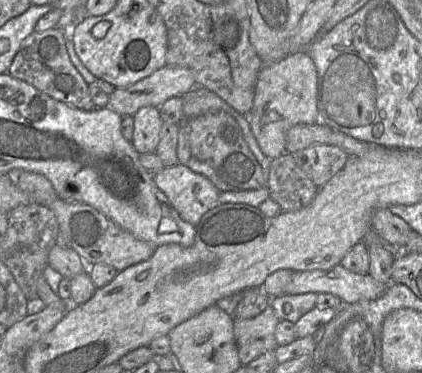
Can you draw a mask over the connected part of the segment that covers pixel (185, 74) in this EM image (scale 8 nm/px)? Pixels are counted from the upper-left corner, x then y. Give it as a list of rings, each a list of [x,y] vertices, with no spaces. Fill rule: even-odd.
[[[165,65],[130,86],[116,88],[106,107],[122,117],[134,115],[143,106],[160,107],[169,98],[181,96],[196,86],[190,69]]]

